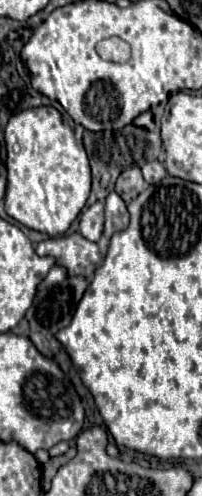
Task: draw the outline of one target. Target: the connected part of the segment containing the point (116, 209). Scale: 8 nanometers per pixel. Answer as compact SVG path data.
M111 192L107 196L107 204L105 204L105 232L103 234L107 238L111 238L115 232L125 230L125 226L129 226L127 206L117 192Z

